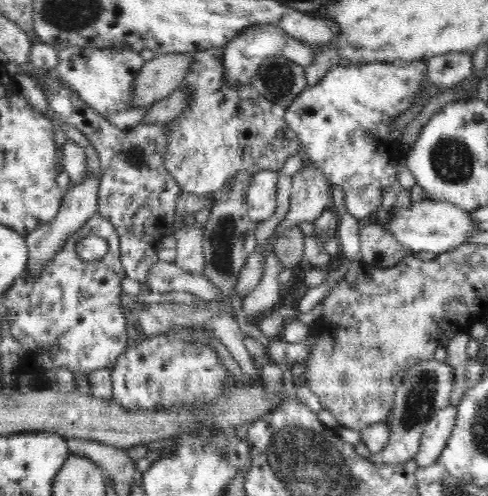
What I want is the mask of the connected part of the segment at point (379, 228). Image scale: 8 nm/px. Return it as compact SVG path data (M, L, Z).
M362 224L360 229L361 260L378 268L390 268L406 258L410 251L382 224Z

